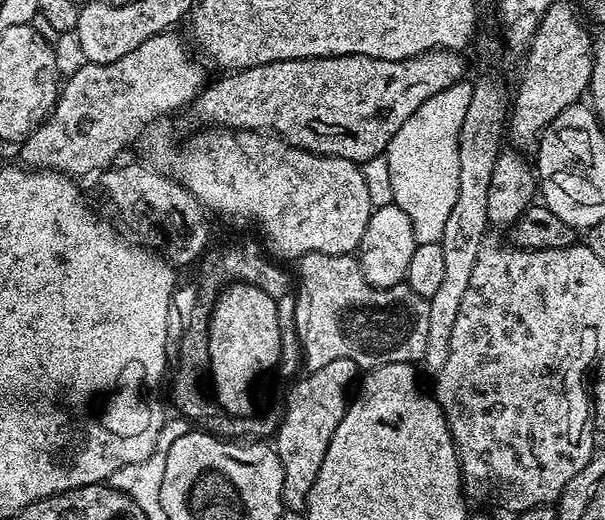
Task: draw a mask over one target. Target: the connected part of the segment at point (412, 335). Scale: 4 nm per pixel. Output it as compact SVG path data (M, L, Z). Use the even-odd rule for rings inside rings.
M307 253L306 255L302 255L299 260L299 266L301 266L301 291L300 294L303 296L305 294L305 299L309 302L309 308L304 308L303 315L303 363L309 371L318 371L319 369L323 369L323 365L331 365L331 361L339 361L340 359L346 359L347 361L355 361L357 363L358 368L361 369L372 369L374 367L382 367L383 365L387 365L388 363L411 363L416 364L423 357L423 353L427 349L427 321L429 320L429 301L424 299L423 297L419 297L414 293L410 287L408 287L405 283L396 283L393 287L372 287L371 284L366 281L363 277L363 269L361 268L360 262L353 255L328 255L327 253Z

